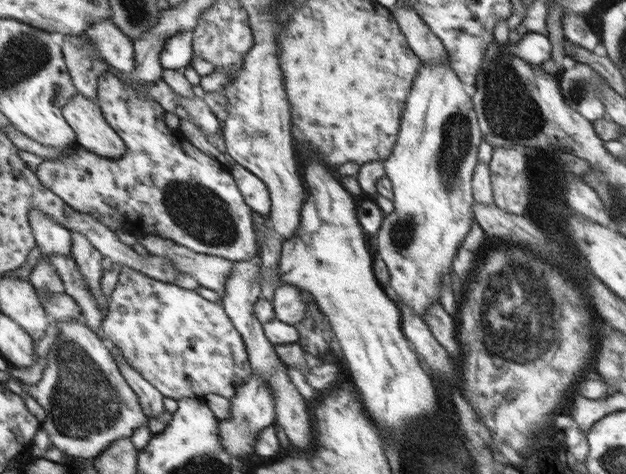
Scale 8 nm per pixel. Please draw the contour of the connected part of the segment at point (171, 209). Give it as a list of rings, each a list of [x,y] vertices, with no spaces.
[[[108,72],[100,76],[98,97],[104,117],[119,136],[123,137],[127,152],[118,159],[112,159],[84,151],[79,147],[69,156],[45,160],[38,166],[36,173],[48,189],[59,195],[76,211],[101,215],[116,223],[122,223],[122,219],[130,215],[138,217],[140,213],[134,209],[148,209],[142,211],[142,215],[146,217],[144,221],[154,219],[154,223],[162,223],[156,227],[162,231],[157,233],[158,236],[170,238],[198,253],[225,257],[232,261],[248,261],[261,256],[253,220],[254,211],[244,200],[243,193],[236,183],[235,174],[229,167],[220,163],[218,159],[206,155],[198,147],[194,147],[190,140],[181,136],[179,129],[170,129],[164,119],[166,111],[162,109],[160,103],[153,98],[139,96],[135,89],[129,88],[112,73]]]

